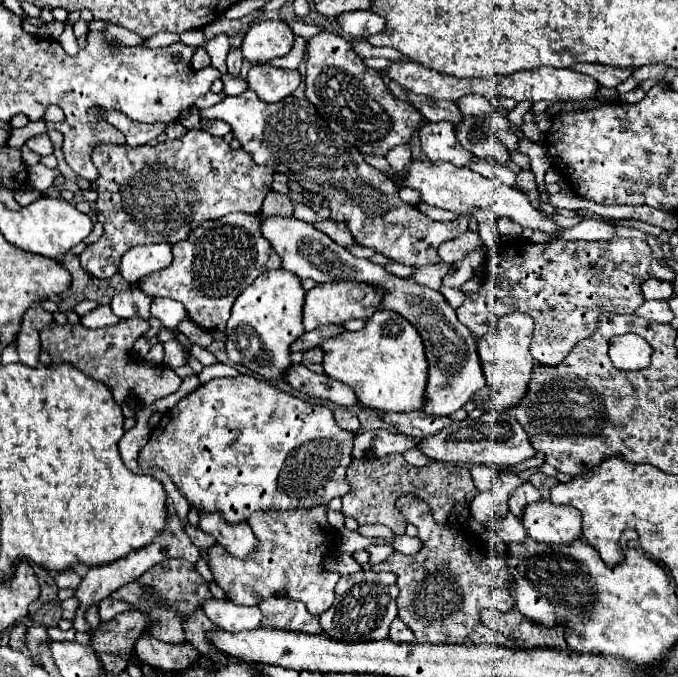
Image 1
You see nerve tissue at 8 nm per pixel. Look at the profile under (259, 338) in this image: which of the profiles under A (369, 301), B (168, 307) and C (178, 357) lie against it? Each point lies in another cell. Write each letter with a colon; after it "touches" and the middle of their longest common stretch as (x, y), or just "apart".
A: touches (302, 312)
B: apart
C: apart

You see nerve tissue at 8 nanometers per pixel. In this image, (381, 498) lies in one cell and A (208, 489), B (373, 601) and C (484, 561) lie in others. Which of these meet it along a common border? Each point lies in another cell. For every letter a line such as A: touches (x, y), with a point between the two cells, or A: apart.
A: touches (347, 479)
B: apart
C: touches (423, 500)

